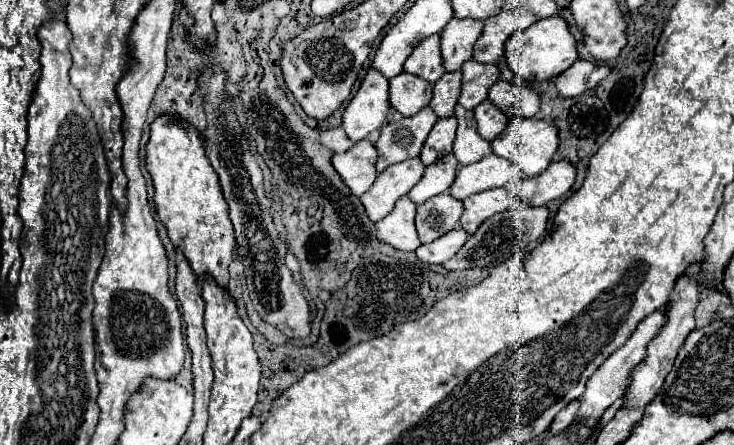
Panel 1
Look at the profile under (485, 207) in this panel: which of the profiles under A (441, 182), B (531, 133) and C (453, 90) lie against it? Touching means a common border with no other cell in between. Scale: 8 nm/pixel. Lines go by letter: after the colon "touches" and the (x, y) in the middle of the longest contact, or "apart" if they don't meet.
A: apart
B: apart
C: apart

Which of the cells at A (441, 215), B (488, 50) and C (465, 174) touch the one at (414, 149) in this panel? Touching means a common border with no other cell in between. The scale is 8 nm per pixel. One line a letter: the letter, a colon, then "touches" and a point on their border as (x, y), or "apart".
A: apart
B: apart
C: apart

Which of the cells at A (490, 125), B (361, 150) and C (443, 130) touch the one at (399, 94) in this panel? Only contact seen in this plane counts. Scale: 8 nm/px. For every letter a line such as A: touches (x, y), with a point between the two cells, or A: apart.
A: apart
B: apart
C: apart

